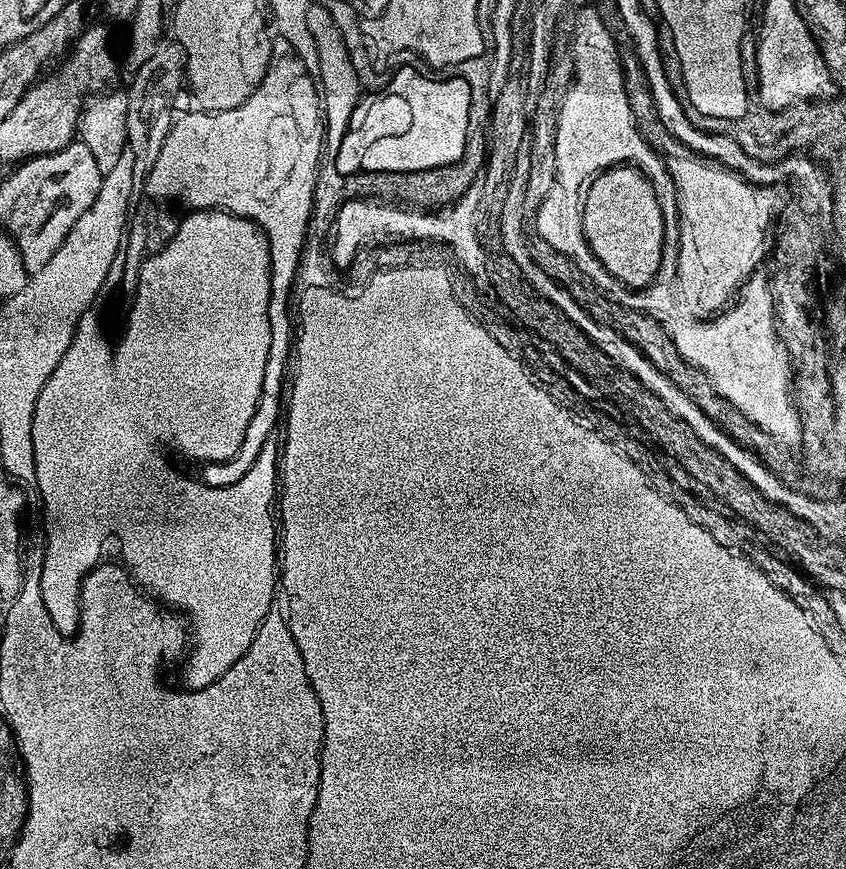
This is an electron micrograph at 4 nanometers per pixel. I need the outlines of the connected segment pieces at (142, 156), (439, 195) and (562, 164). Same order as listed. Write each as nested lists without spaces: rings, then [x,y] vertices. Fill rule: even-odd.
[[[160,42],[150,54],[150,58],[134,72],[132,89],[127,89],[128,113],[126,114],[126,130],[128,131],[127,147],[134,154],[134,178],[137,182],[147,177],[154,166],[158,150],[166,138],[170,127],[169,117],[164,117],[172,104],[172,95],[179,90],[180,84],[186,80],[186,57],[179,43]]]
[[[454,162],[441,168],[413,172],[358,172],[355,176],[348,176],[348,192],[412,210],[443,210],[462,199],[466,190],[477,183],[485,167],[486,162]]]
[[[592,6],[582,9],[577,16],[573,15],[571,21],[576,75],[560,102],[560,117],[554,121],[554,173],[564,190],[551,194],[552,204],[558,204],[554,200],[562,200],[562,194],[570,194],[570,188],[578,190],[588,179],[588,174],[600,168],[600,164],[612,164],[612,160],[640,160],[640,164],[652,172],[652,159],[657,156],[636,128],[610,31]]]

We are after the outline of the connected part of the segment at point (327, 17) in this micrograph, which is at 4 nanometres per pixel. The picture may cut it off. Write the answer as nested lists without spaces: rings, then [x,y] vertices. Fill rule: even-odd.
[[[314,2],[306,10],[306,26],[308,36],[315,43],[320,63],[319,87],[322,89],[322,115],[325,121],[332,124],[332,136],[328,136],[328,153],[335,158],[342,138],[348,133],[350,116],[359,102],[362,86],[368,87],[376,80],[376,66],[369,56],[362,52],[358,30],[354,26],[354,16],[348,6],[340,2],[330,2],[330,9],[326,10]],[[360,80],[362,84],[360,86]]]

